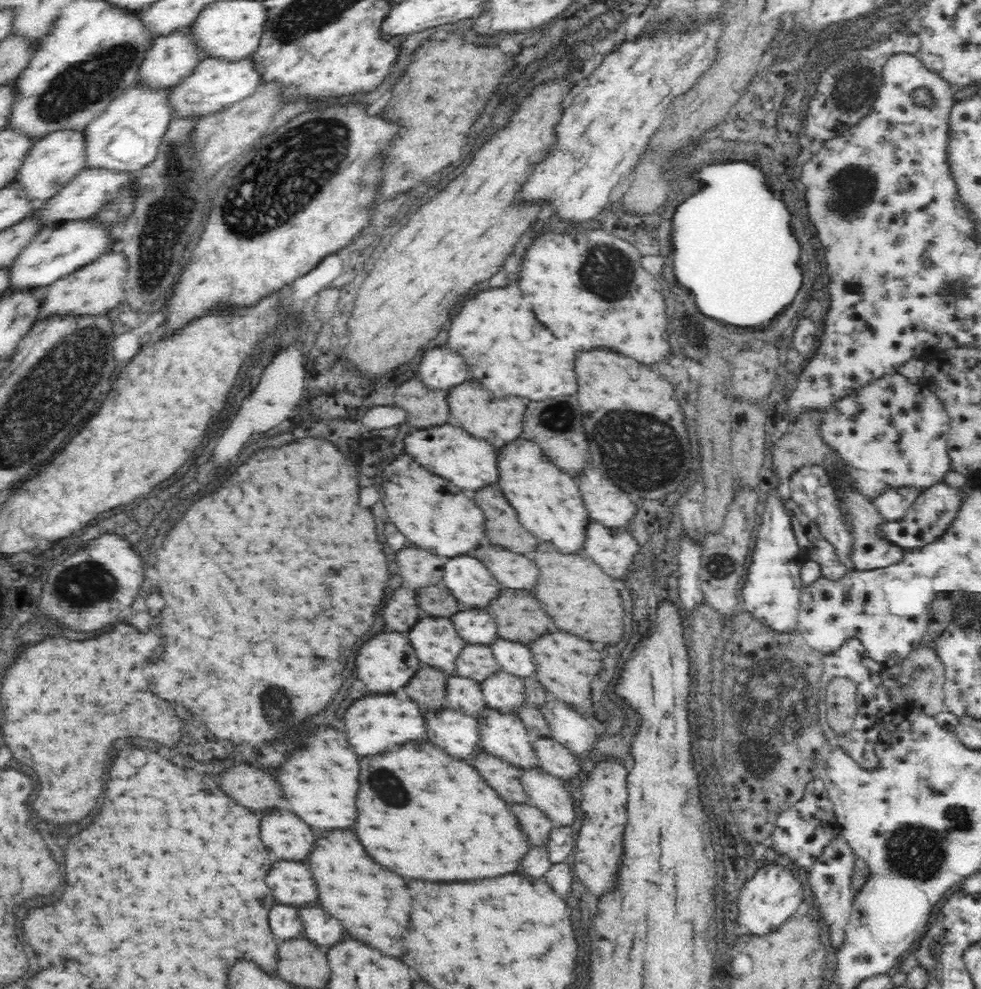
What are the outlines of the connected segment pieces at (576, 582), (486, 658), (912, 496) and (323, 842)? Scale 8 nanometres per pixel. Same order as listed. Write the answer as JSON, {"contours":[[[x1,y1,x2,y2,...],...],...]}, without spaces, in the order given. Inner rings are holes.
{"contours":[[[540,544,536,552,528,552,526,556,532,556,532,560,538,562,540,566,540,582,536,588,536,598,542,600,544,608,548,608,550,616,554,618,556,626,584,636,586,640,592,642,620,642,624,632,624,606,618,588,614,586,614,580,610,580,598,564,592,560,582,558,580,554,576,556,564,556,556,552,552,544],[584,600,596,600,596,612,586,614,586,602]],[[472,646,464,648,460,658,456,660,456,674,469,679,474,679,479,683,494,676,501,670,500,664,492,654,490,646]],[[889,489,884,495,874,499,872,505,884,521,900,521,920,493,914,489]],[[348,830,322,832,316,842,316,850,310,856,310,868,316,876,320,902,328,914,338,918,344,928,358,940,378,948,390,956,402,956,398,950,398,938,404,938,404,932,410,926,410,914,414,910,414,900,408,892,404,878,384,870,374,862,358,836]]]}

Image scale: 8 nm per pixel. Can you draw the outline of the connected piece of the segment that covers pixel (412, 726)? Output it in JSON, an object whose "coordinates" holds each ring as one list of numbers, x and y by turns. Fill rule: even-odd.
{"coordinates":[[394,694,384,696,368,696,358,700,348,712,346,712,346,730,348,740,356,754,360,756,372,756,372,754,384,754,392,750,396,744,412,742,412,740,424,740,426,738,426,720,412,700,402,700]]}

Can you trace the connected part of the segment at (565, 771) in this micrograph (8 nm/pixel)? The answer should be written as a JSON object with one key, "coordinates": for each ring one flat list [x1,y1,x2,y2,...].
{"coordinates":[[546,734,542,738,534,738,533,744,539,767,556,778,572,780,580,774,583,764,564,745]]}

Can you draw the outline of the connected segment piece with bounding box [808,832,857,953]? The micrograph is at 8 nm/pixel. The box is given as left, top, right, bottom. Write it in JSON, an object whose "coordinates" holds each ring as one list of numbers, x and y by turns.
{"coordinates":[[838,834,822,849,809,870,808,882,814,895,814,904,820,907,820,915,824,916,824,923,828,923,828,931,832,935,834,953,844,938,844,929,848,924,850,912,856,891,852,891,852,872,856,864,856,853,848,845,842,834]]}

